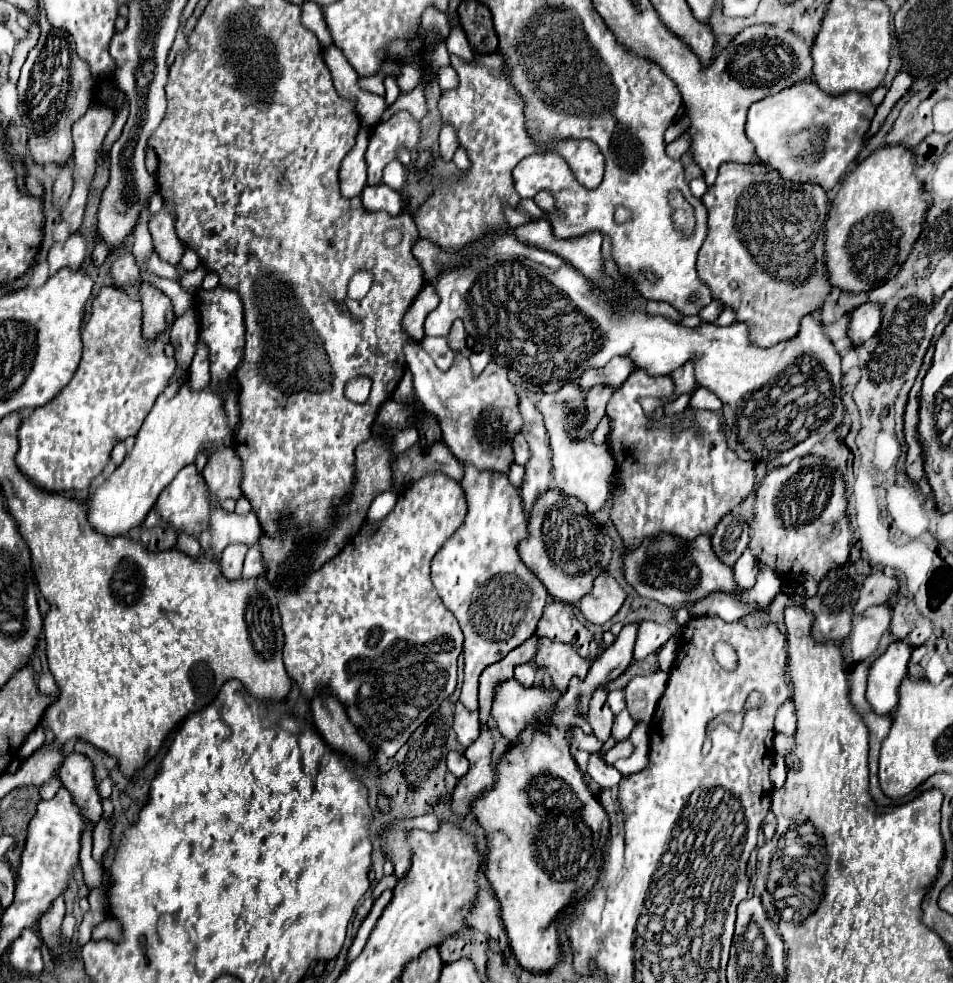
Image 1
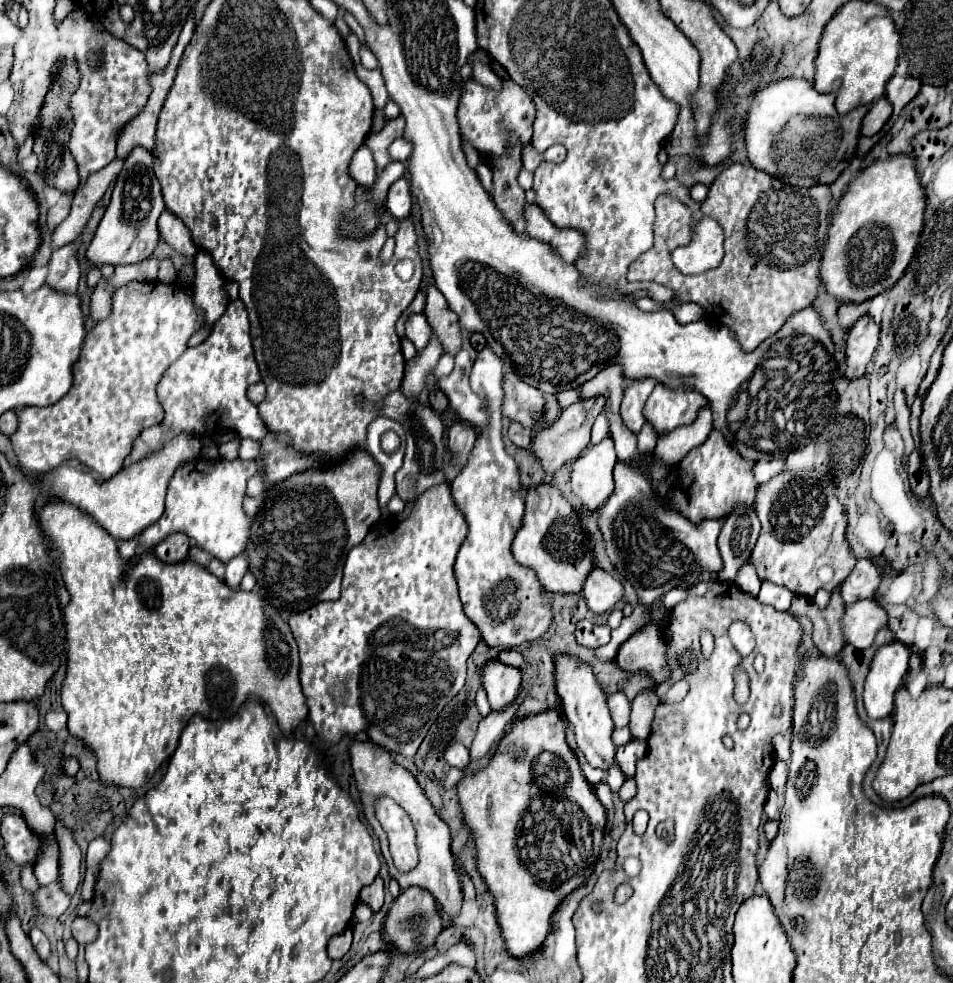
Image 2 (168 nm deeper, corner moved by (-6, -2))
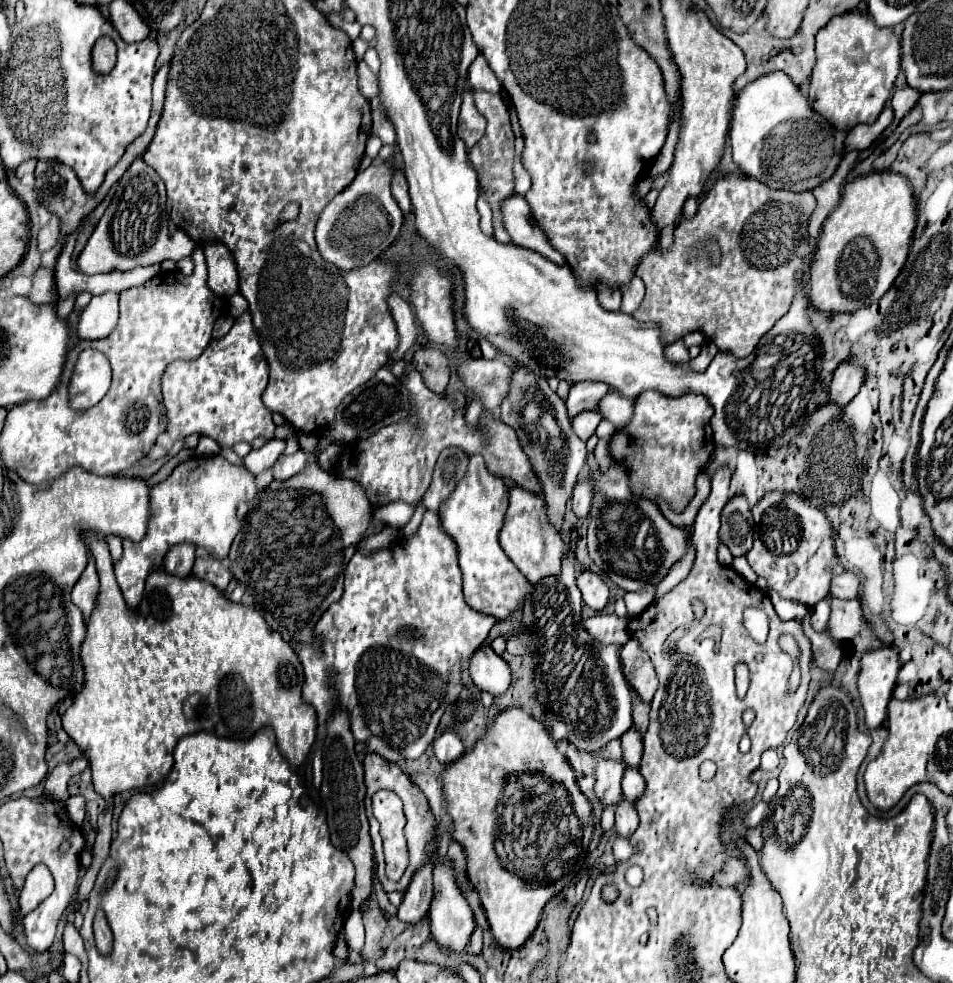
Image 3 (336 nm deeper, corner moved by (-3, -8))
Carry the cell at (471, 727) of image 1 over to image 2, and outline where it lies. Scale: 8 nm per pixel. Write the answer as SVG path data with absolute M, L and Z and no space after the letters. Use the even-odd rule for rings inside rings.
M482 688L476 692L476 710L478 710L478 714L480 714L482 718L486 718L486 716L492 712L492 708L490 708L490 704L488 704L488 698L486 698L486 692L484 692Z

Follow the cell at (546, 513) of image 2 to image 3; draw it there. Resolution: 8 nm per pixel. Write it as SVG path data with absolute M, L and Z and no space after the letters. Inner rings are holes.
M513 486L509 490L509 508L505 512L505 522L499 532L499 542L505 554L515 562L515 566L531 584L537 584L545 576L557 576L561 570L561 556L567 548L561 534L557 534L547 520L543 496L529 494L519 486Z

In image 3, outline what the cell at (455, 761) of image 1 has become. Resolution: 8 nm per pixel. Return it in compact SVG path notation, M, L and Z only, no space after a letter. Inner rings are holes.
M443 732L441 736L437 736L433 740L433 752L439 758L439 762L445 766L445 764L455 762L465 752L465 748L463 748L461 740L457 738L457 734Z

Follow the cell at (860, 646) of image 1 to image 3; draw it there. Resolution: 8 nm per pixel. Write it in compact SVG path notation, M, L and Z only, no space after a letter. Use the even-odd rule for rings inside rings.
M829 598L831 602L831 616L827 622L827 630L833 640L851 640L855 634L861 632L861 628L867 626L863 612L861 612L861 602L857 598L851 600L839 600L839 598Z

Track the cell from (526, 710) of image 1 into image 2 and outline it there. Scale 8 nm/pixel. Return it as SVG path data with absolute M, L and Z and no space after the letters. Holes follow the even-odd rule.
M488 660L484 664L482 674L484 674L482 676L484 690L488 694L488 700L490 700L494 712L500 712L506 706L516 702L520 682L522 682L522 672L518 668L504 666L498 660Z

